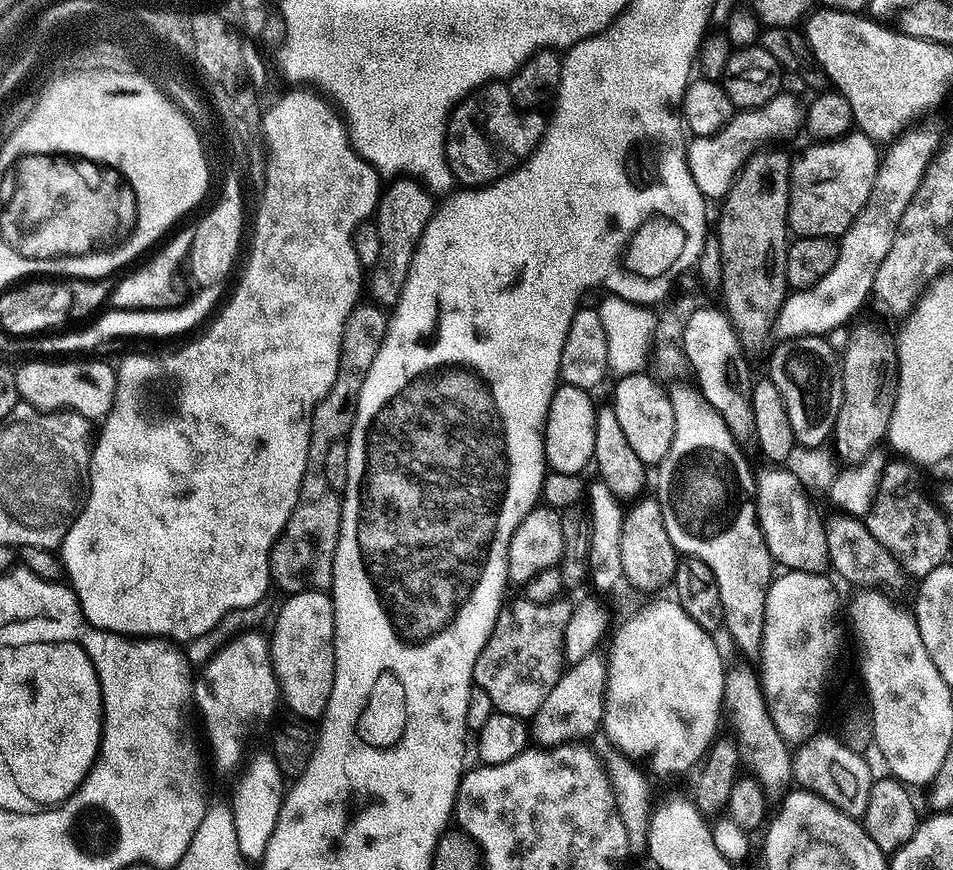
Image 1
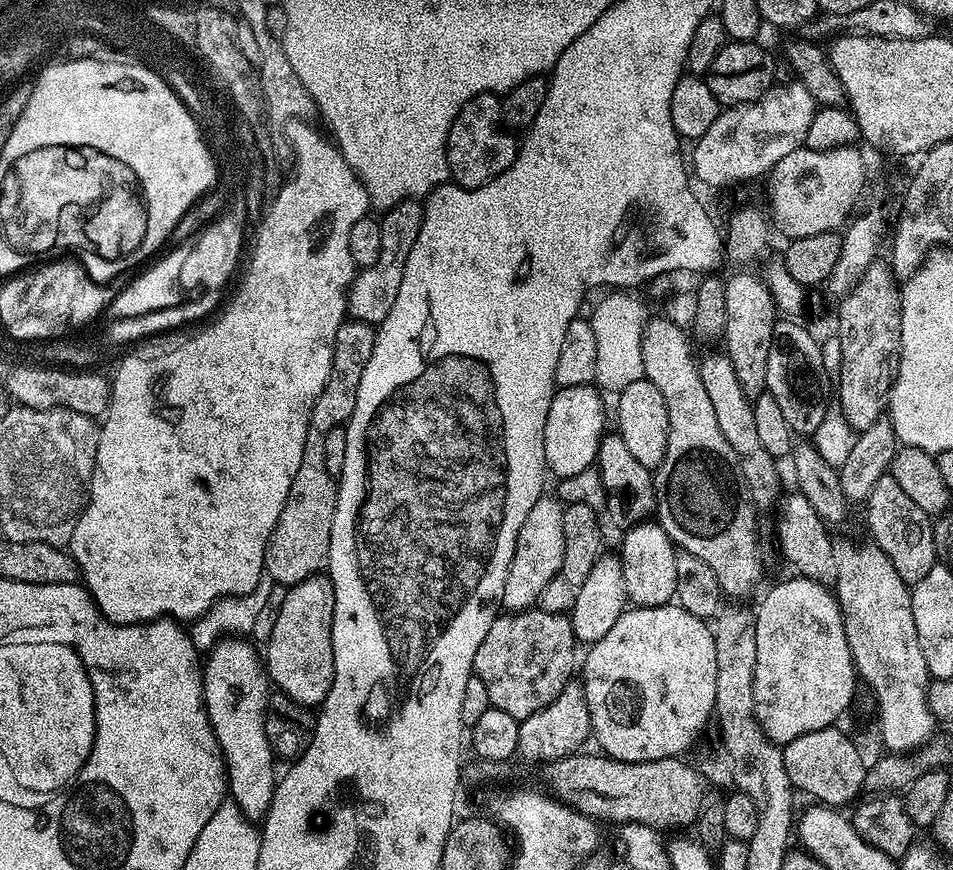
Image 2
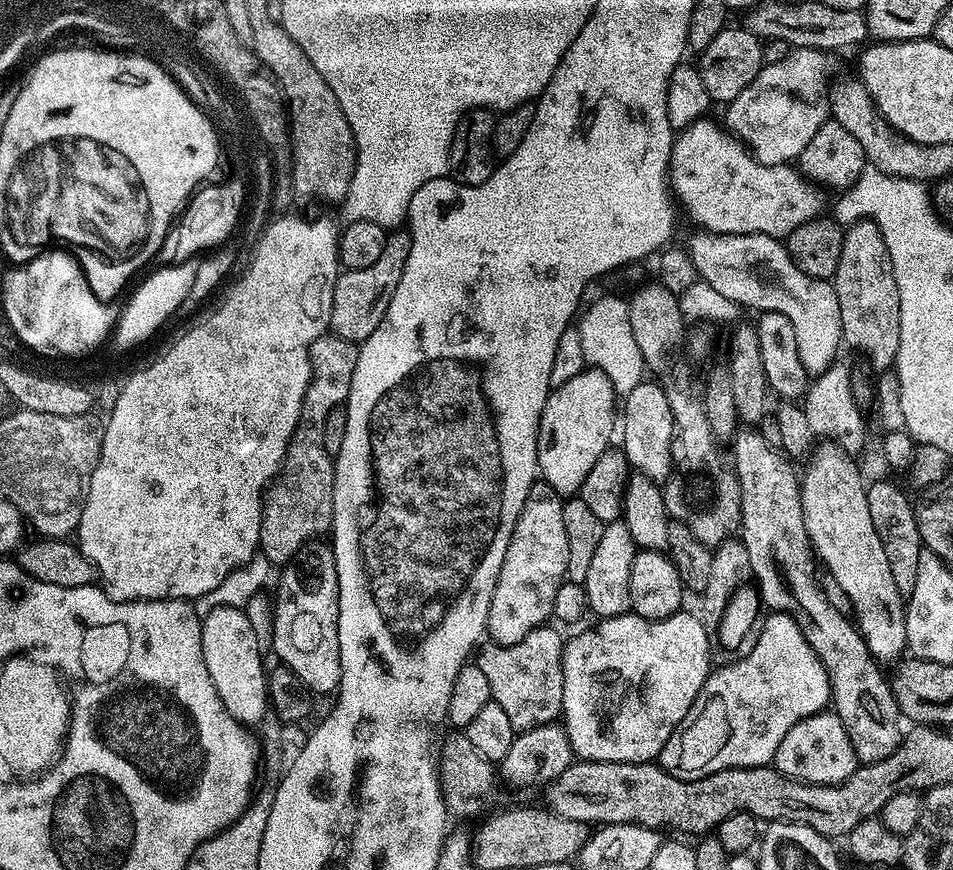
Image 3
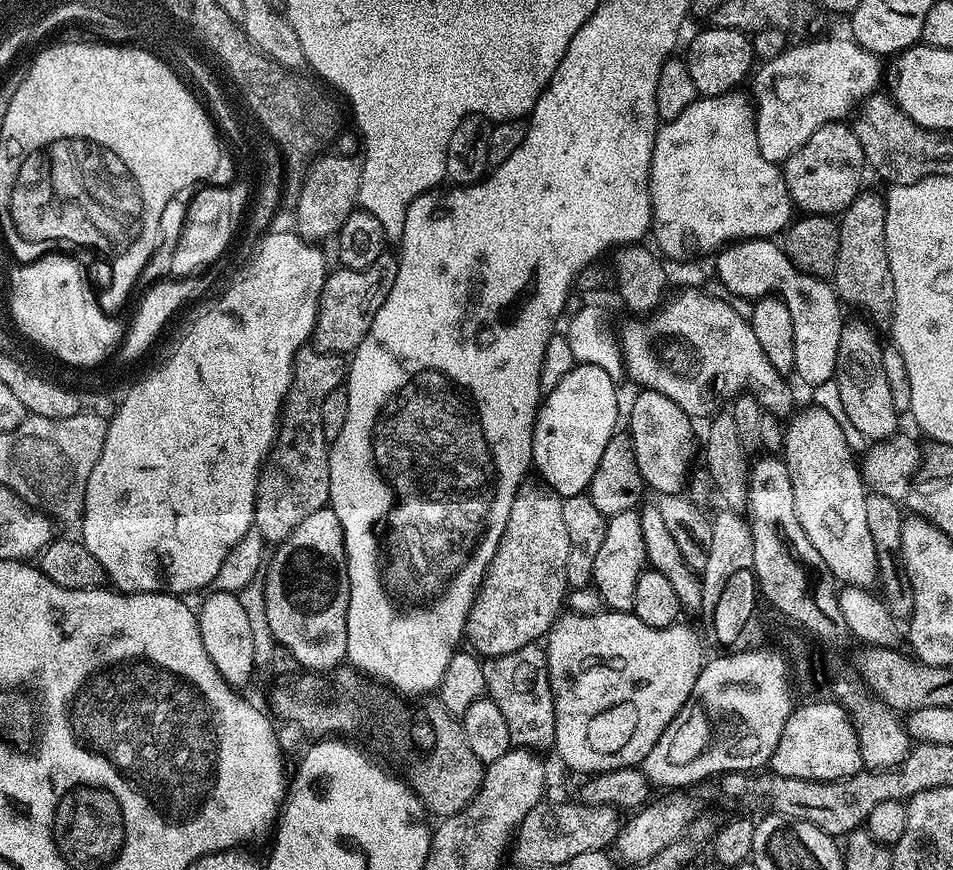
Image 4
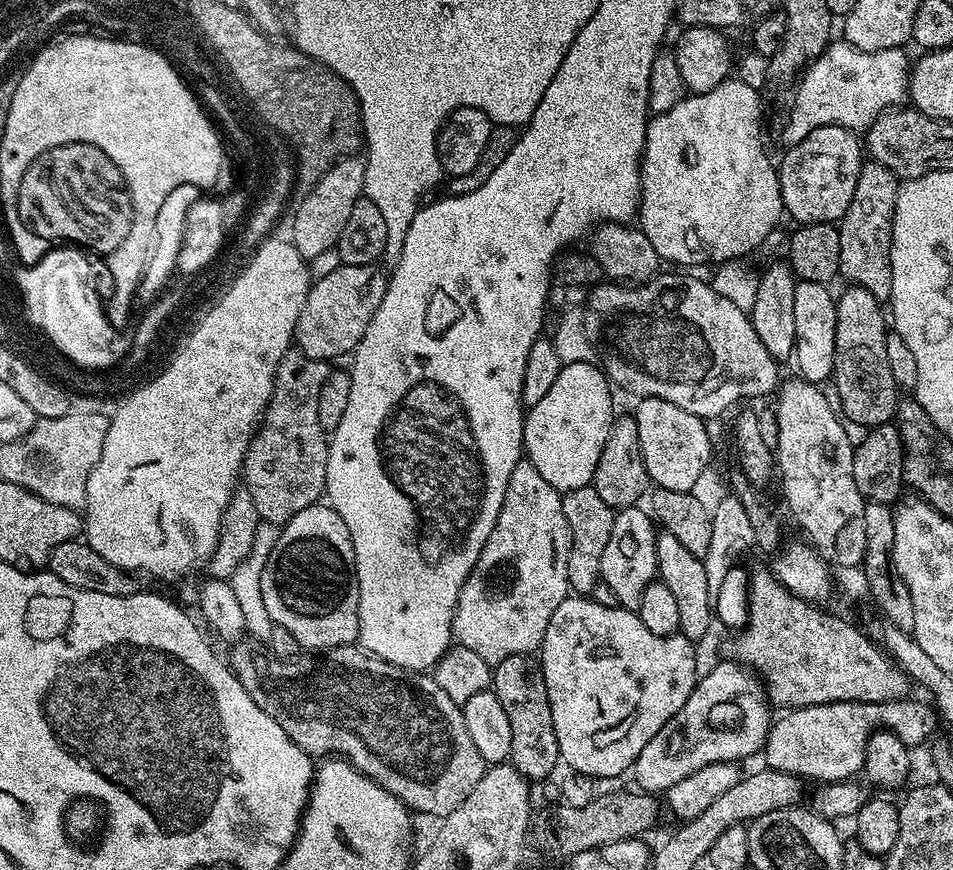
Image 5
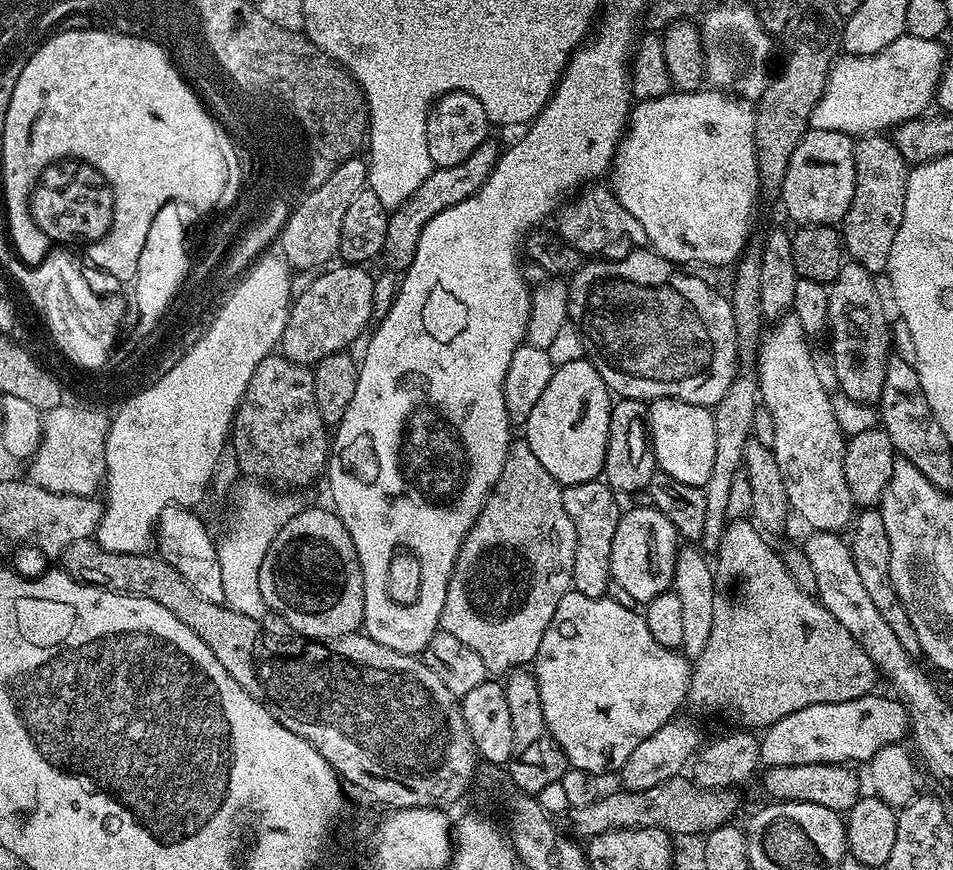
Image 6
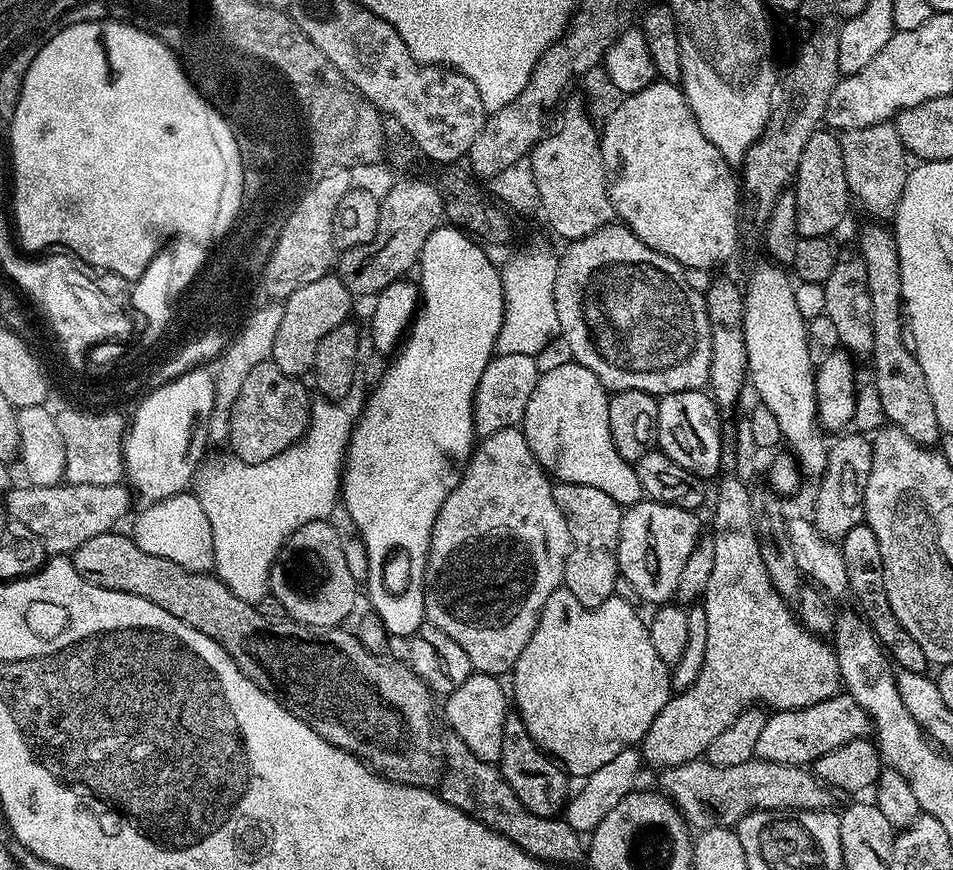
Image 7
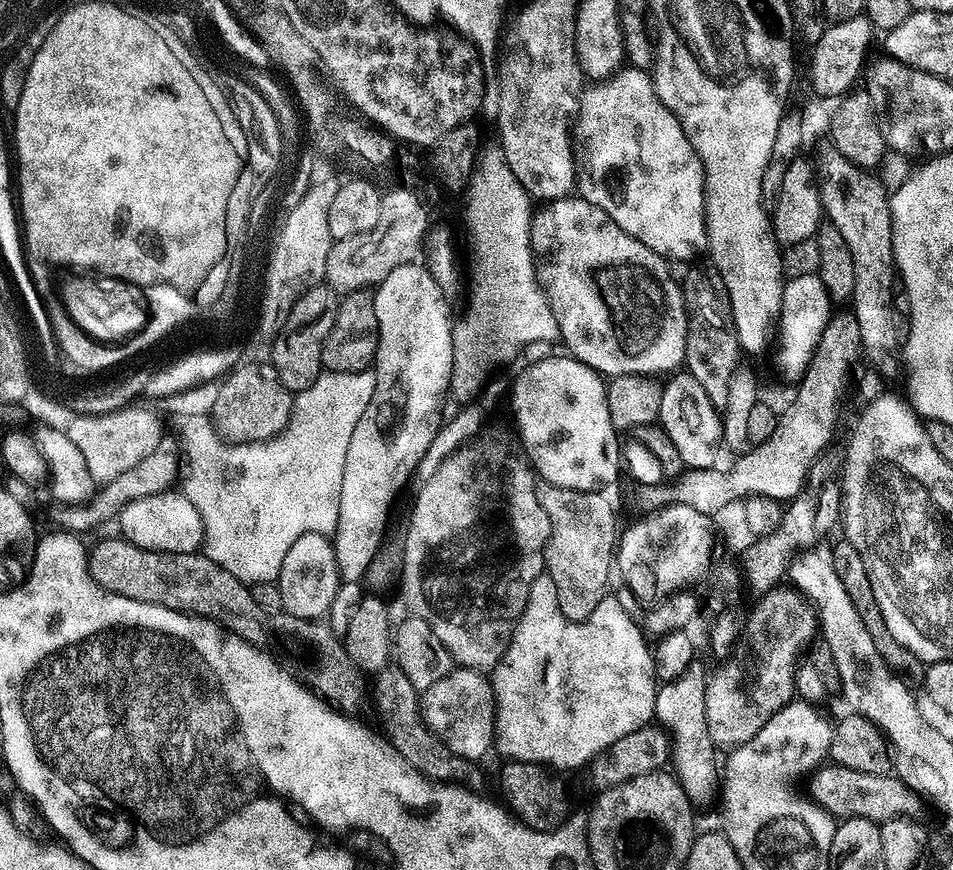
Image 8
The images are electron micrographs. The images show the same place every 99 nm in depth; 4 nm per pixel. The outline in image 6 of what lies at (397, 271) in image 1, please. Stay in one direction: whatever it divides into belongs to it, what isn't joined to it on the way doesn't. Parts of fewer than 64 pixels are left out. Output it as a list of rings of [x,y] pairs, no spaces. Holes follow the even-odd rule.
[[[347,262],[339,266],[341,268],[329,267],[321,271],[317,275],[321,276],[301,296],[299,293],[293,299],[286,330],[278,345],[279,351],[288,360],[315,366],[330,354],[351,349],[351,344],[360,335],[363,337],[366,329],[373,323],[372,307],[376,304],[376,284],[367,272],[369,269]]]

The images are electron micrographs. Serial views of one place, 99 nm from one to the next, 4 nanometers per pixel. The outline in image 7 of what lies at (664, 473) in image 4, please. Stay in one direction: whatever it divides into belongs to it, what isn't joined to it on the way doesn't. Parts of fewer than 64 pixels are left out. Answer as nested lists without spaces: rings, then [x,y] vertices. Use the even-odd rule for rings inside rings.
[[[691,388],[685,392],[675,392],[674,394],[666,394],[659,397],[658,400],[658,418],[656,419],[656,440],[658,441],[659,451],[664,452],[672,459],[678,466],[682,466],[685,472],[691,472],[693,476],[697,478],[703,478],[703,476],[715,477],[717,473],[721,471],[720,468],[720,415],[722,415],[721,409],[718,407],[716,401],[712,398],[707,391],[697,390]]]

